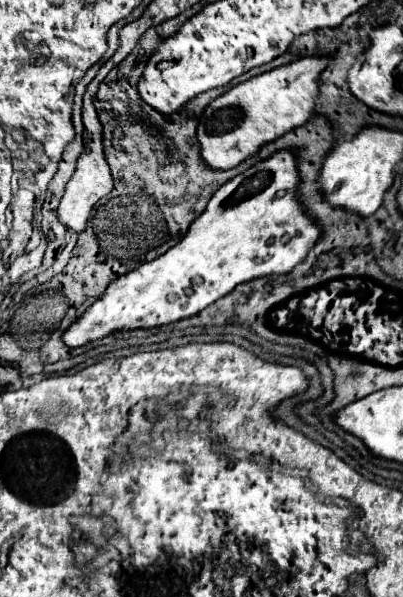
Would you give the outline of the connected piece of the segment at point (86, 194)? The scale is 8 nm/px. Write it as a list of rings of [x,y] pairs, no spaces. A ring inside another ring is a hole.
[[[84,99],[82,121],[84,121],[84,143],[86,146],[77,161],[76,171],[74,171],[72,179],[66,183],[66,193],[64,193],[62,203],[58,207],[60,221],[66,227],[72,227],[76,233],[86,229],[86,223],[94,211],[94,205],[114,189],[114,179],[112,179],[112,173],[110,173],[110,167],[106,161],[106,153],[104,153],[104,135],[102,135],[104,127],[98,119],[98,113],[94,109],[92,99]]]

